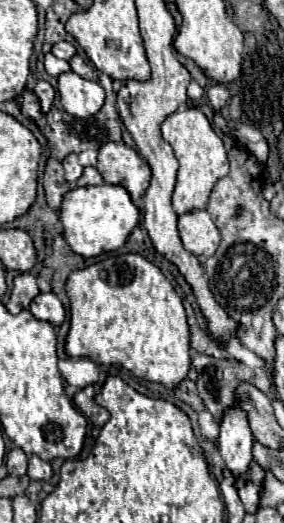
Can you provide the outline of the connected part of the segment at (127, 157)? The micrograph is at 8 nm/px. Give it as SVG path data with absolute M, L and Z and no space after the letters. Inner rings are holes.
M106 143L98 151L98 171L104 177L104 183L122 185L132 201L142 199L150 183L148 163L124 143Z

